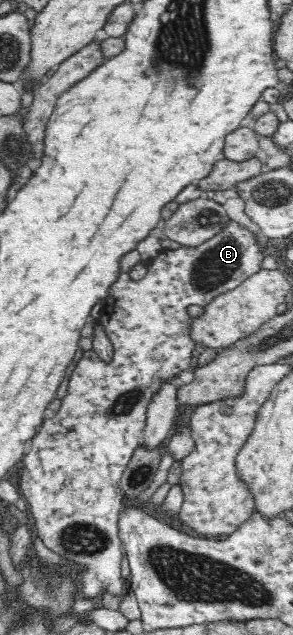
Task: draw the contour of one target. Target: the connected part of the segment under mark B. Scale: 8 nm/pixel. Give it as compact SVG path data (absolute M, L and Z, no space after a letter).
M230 218L227 221L227 224L224 225L224 227L215 236L212 236L209 240L203 241L199 246L182 246L179 249L168 248L166 250L162 250L157 257L147 261L146 275L144 275L144 278L140 279L140 281L132 282L127 279L127 276L122 272L120 278L116 281L116 284L111 286L109 297L102 301L103 308L97 320L97 322L104 327L107 337L112 343L113 352L111 360L109 362L105 362L93 349L84 352L70 378L67 395L61 400L62 406L60 407L60 410L54 417L46 418L41 425L40 431L37 431L37 434L31 439L31 449L27 454L24 454L24 457L22 458L24 468L20 475L20 494L29 503L28 510L31 513L32 519L35 519L34 535L38 535L44 546L52 551L52 553L56 553L56 555L60 555L61 557L59 565L56 565L55 567L48 566L50 574L55 574L56 576L70 575L71 579L75 582L76 599L100 600L104 593L108 593L108 595L112 595L112 597L118 597L118 601L120 601L120 603L124 600L127 590L127 582L120 574L120 567L122 567L122 559L124 559L124 556L117 526L120 510L122 510L124 500L126 500L123 491L119 488L121 475L123 474L125 467L128 465L134 450L142 442L148 405L150 404L150 401L152 401L152 397L156 395L155 393L160 387L160 383L169 380L172 376L175 376L181 371L190 369L190 355L192 355L192 349L194 349L196 344L192 342L192 338L190 338L190 334L188 334L188 322L190 315L186 313L186 307L188 307L188 305L204 307L204 305L208 305L208 303L210 303L216 295L224 293L224 291L230 291L230 289L236 289L236 287L241 285L246 279L248 279L248 277L262 271L263 259L266 259L268 255L271 255L271 251L268 250L268 246L264 244L264 242L260 242L257 237L257 234L248 229L248 227L245 227L238 221Z

